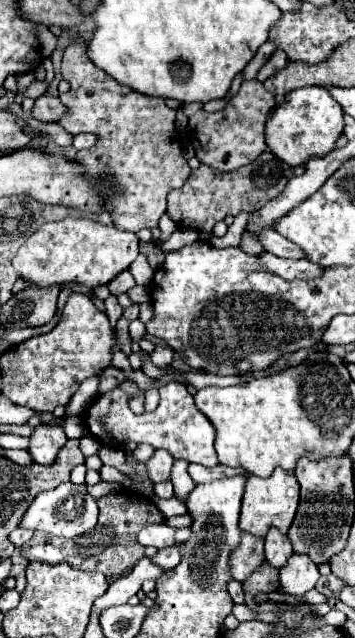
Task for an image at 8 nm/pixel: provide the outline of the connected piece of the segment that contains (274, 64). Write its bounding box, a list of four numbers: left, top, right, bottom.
[257,50,289,82]

